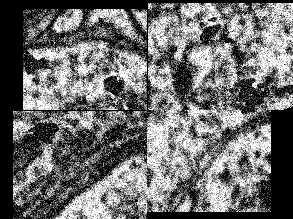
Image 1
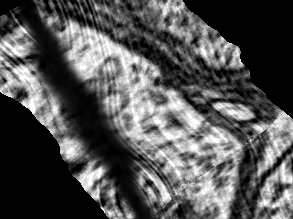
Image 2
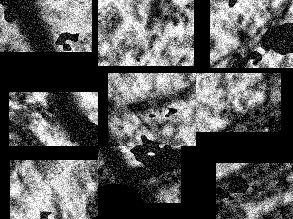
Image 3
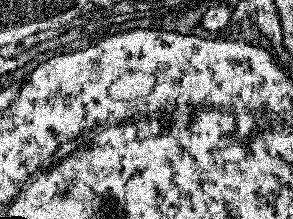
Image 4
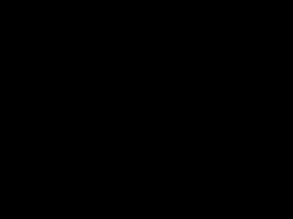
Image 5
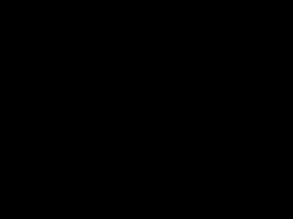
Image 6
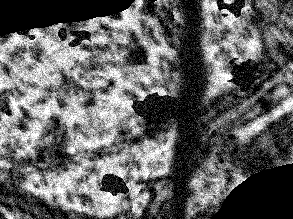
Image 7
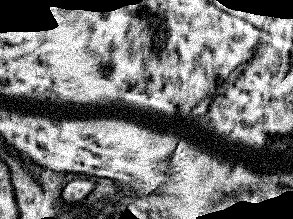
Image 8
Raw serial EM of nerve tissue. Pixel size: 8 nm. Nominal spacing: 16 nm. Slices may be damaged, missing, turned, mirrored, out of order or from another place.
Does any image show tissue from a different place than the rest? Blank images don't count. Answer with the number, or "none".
none

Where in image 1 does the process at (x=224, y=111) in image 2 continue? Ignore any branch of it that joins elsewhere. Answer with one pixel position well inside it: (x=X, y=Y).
(x=67, y=20)

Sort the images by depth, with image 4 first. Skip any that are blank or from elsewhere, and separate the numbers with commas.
4, 8, 7, 3, 2, 1

